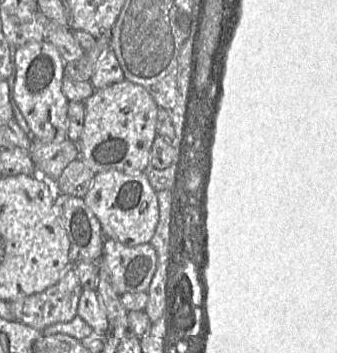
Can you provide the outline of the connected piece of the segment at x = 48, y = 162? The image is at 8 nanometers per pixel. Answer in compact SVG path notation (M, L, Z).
M32 137L30 156L35 165L34 177L43 180L44 175L56 180L66 166L79 157L77 143L69 139L60 143L46 143Z

